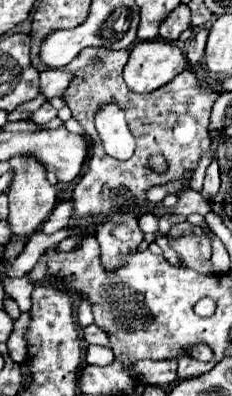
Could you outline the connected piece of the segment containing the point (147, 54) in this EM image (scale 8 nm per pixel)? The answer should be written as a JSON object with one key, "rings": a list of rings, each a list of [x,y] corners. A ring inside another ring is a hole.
{"rings":[[[141,41],[131,49],[123,79],[131,91],[151,93],[175,79],[185,67],[187,61],[177,45],[169,41]]]}

